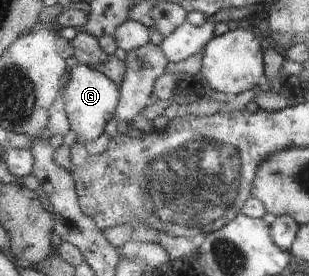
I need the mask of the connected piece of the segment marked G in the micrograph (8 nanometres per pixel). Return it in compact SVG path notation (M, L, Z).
M79 64L70 71L65 92L62 93L64 111L76 139L83 138L91 142L96 140L104 132L104 126L114 119L116 107L119 105L119 85L108 79L103 72L97 72L95 68Z

